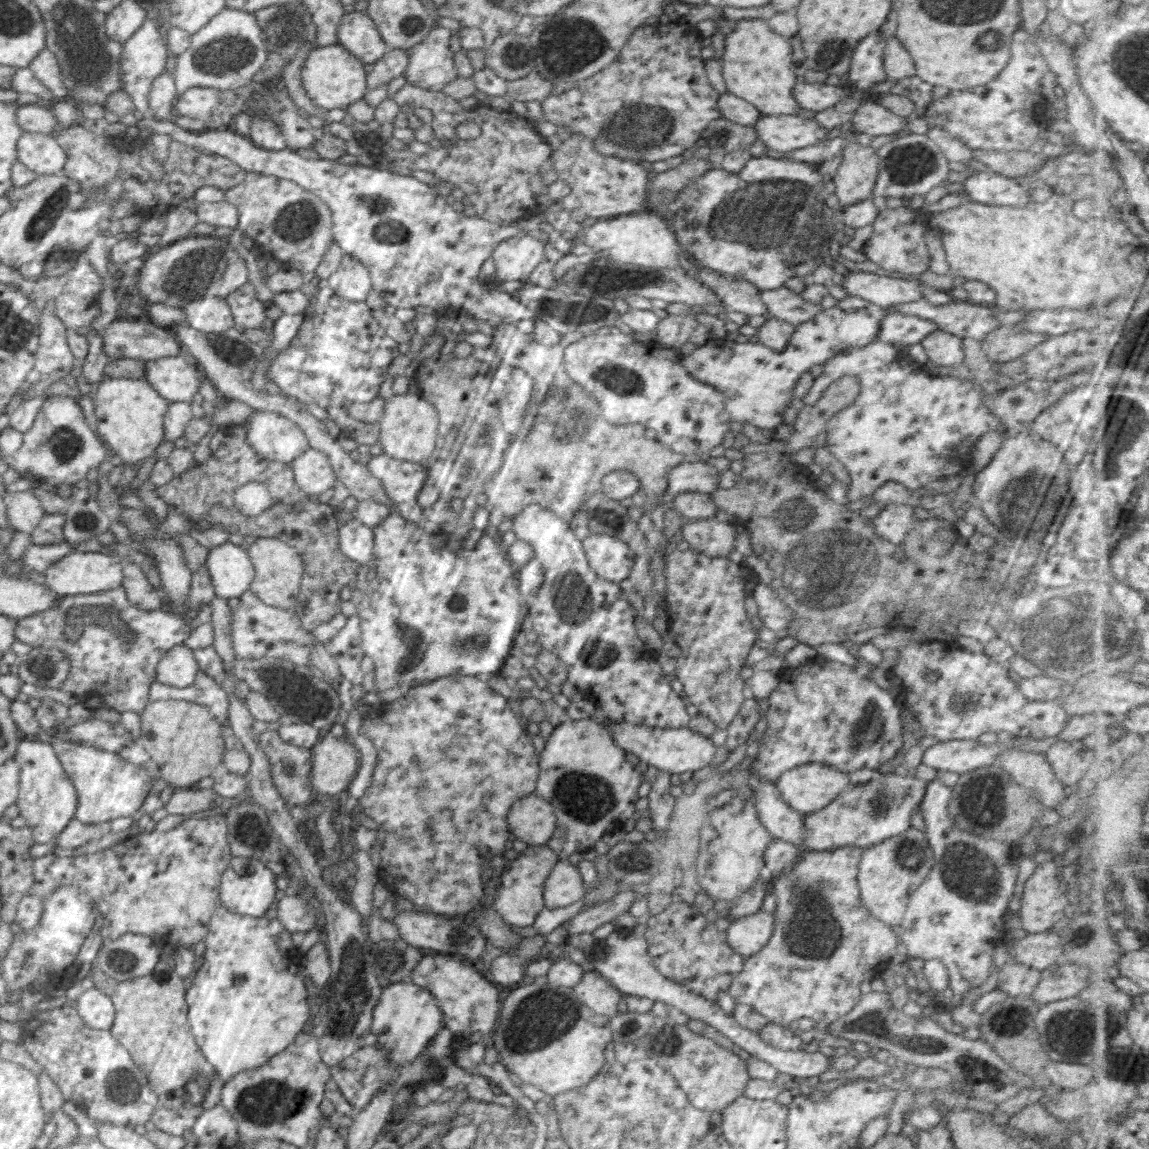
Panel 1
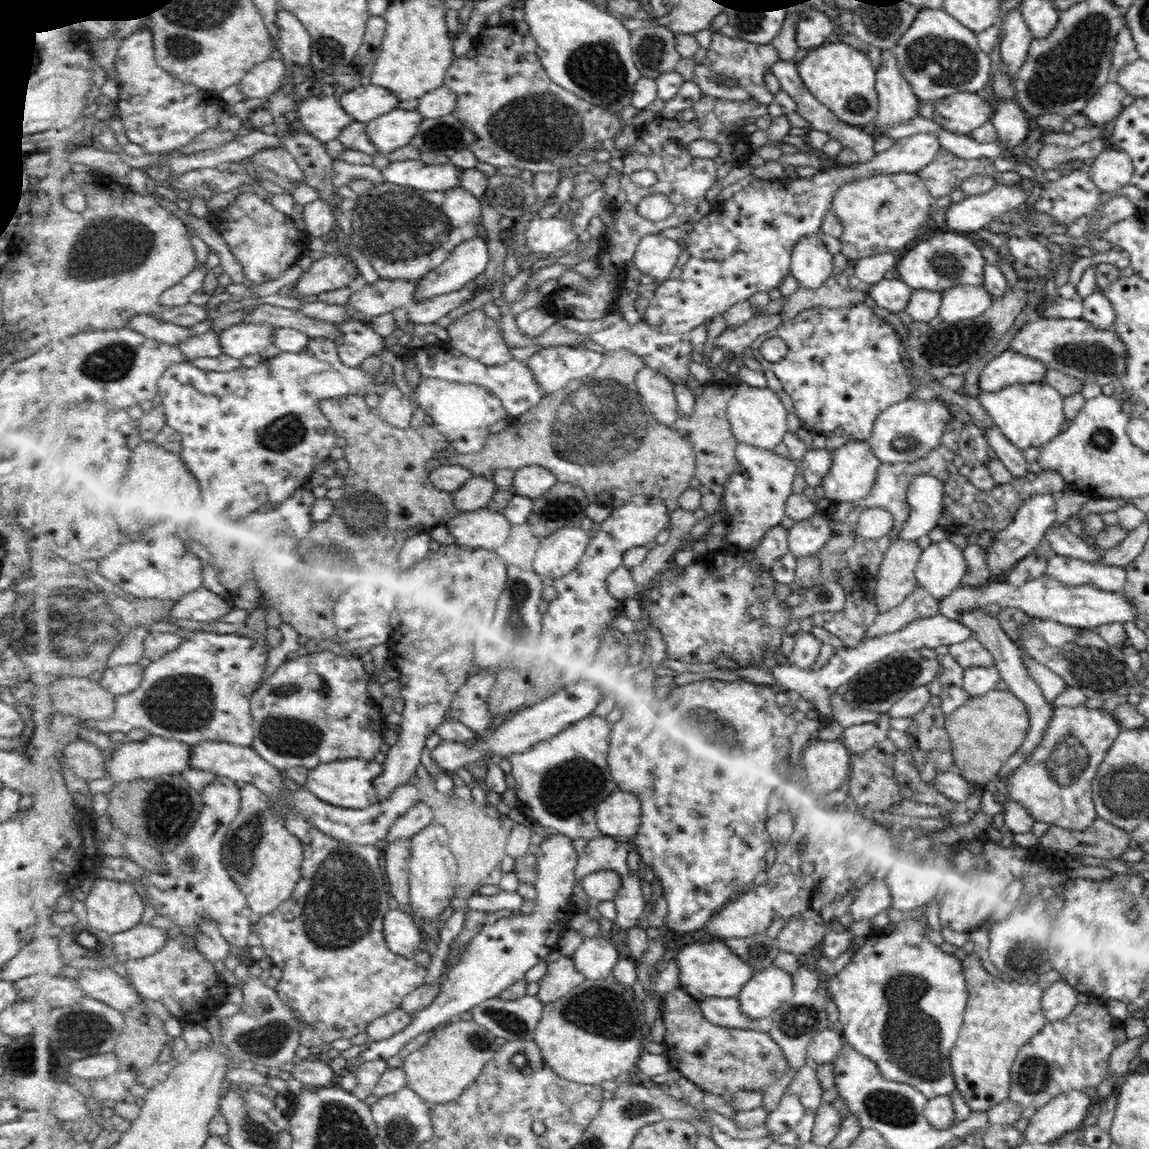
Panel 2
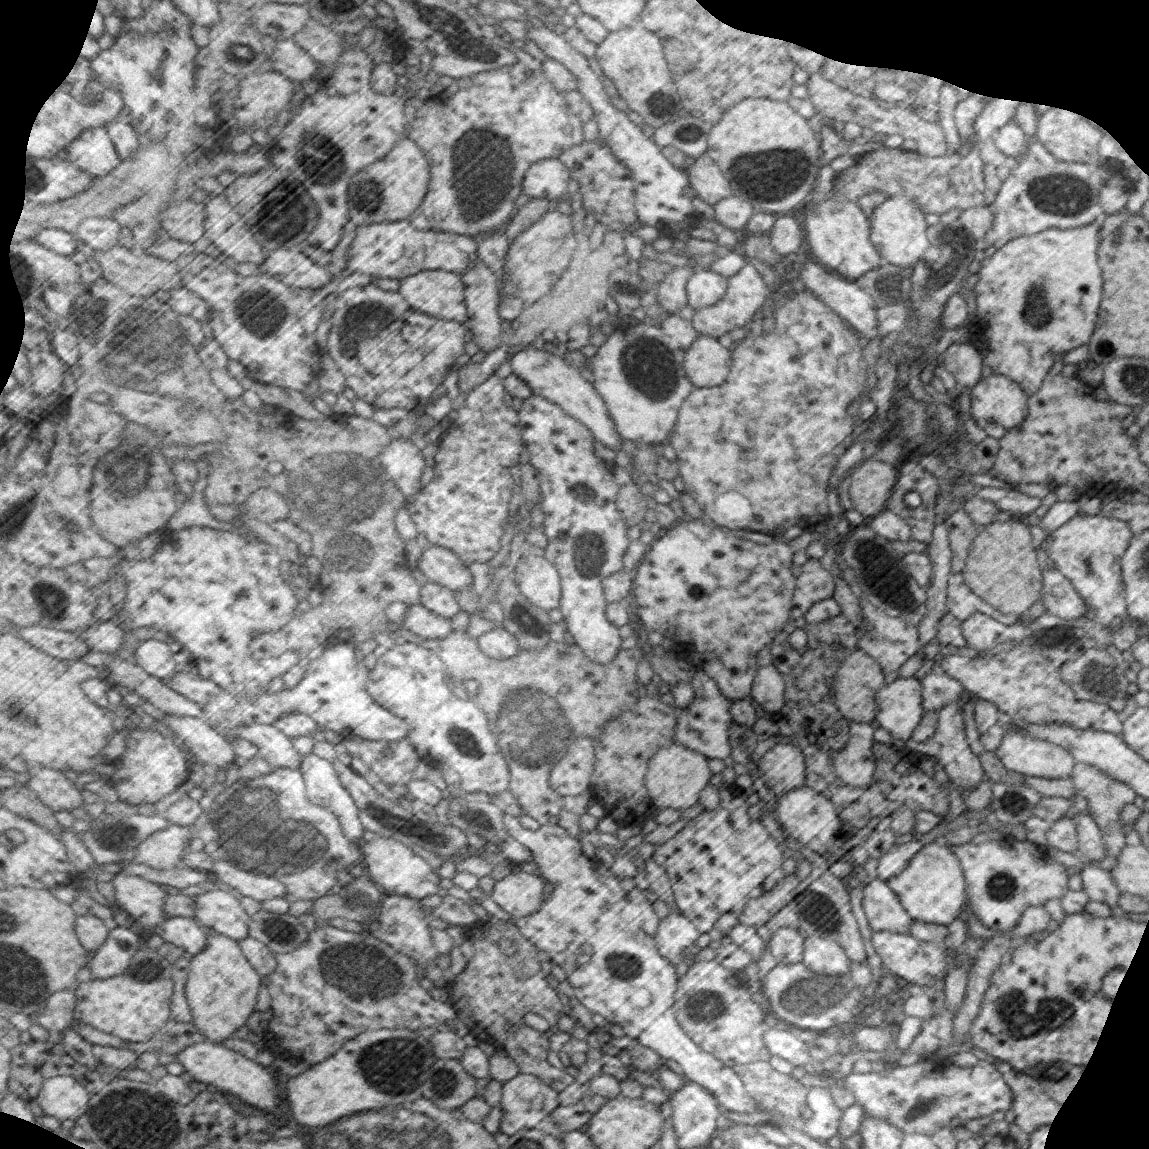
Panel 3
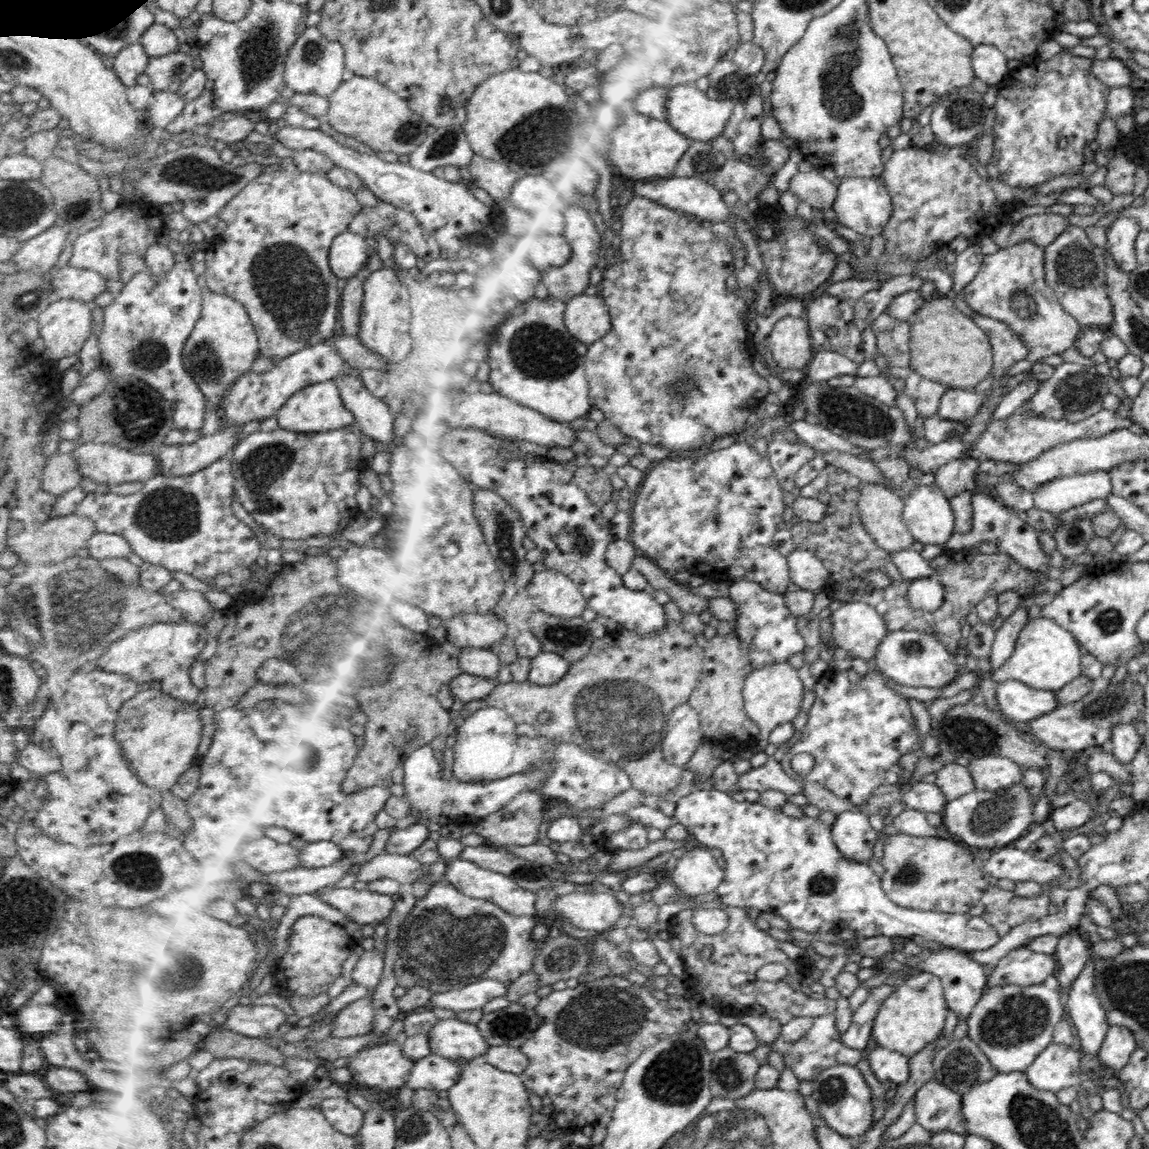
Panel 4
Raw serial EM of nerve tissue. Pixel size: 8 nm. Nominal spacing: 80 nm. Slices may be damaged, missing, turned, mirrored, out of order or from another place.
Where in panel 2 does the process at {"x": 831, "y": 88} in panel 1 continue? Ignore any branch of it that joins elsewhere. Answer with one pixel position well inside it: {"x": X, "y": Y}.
{"x": 366, "y": 102}

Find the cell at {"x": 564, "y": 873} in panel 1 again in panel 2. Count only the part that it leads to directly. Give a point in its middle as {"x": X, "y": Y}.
{"x": 603, "y": 886}

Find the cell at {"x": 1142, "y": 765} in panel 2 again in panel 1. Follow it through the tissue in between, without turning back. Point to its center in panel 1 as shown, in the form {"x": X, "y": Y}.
{"x": 47, "y": 799}

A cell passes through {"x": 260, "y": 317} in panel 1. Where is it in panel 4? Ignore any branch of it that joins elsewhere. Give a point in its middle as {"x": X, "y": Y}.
{"x": 953, "y": 779}

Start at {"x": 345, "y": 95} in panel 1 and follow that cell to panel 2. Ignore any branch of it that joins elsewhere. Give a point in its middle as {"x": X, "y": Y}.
{"x": 842, "y": 78}

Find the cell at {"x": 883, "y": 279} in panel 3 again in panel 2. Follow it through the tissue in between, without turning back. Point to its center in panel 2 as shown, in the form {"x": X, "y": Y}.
{"x": 758, "y": 953}

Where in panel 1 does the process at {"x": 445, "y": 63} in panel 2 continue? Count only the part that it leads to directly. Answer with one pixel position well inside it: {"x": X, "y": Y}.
{"x": 757, "y": 64}

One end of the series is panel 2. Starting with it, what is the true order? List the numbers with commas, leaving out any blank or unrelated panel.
2, 4, 3, 1

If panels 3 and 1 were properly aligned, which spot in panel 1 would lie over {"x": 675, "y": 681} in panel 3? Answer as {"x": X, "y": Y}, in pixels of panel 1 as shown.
{"x": 442, "y": 512}

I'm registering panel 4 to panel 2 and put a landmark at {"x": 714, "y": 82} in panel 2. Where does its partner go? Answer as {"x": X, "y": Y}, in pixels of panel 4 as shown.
{"x": 790, "y": 1035}

